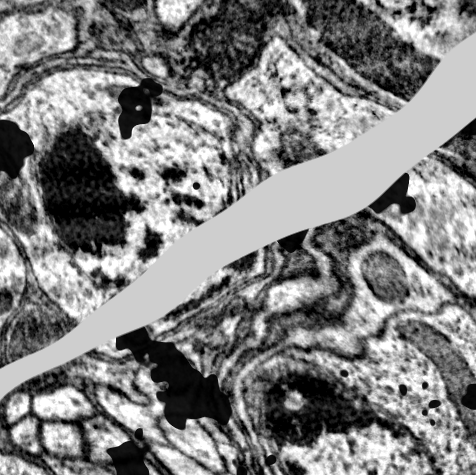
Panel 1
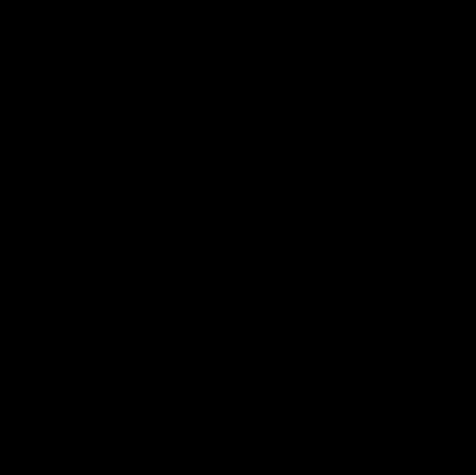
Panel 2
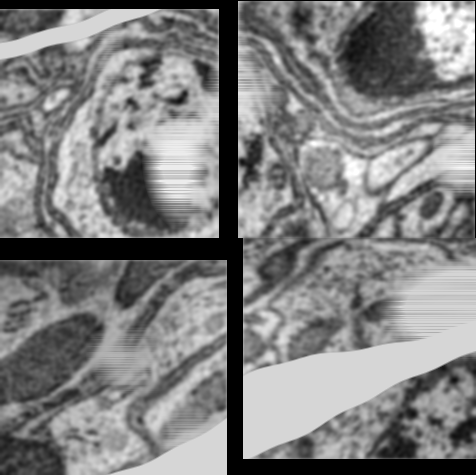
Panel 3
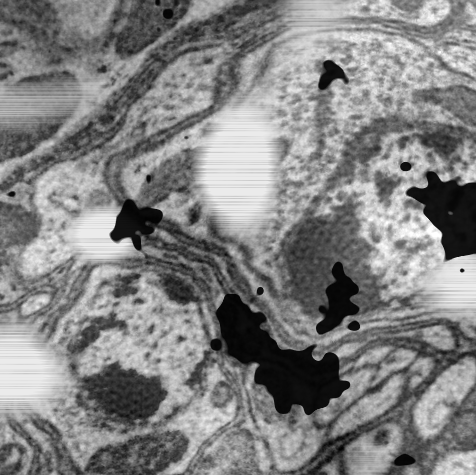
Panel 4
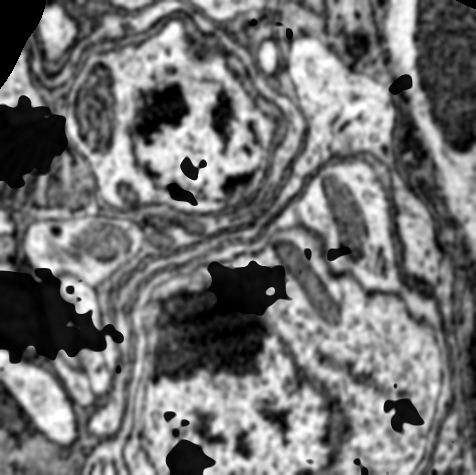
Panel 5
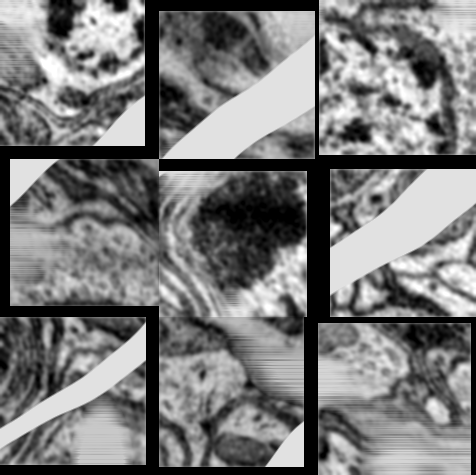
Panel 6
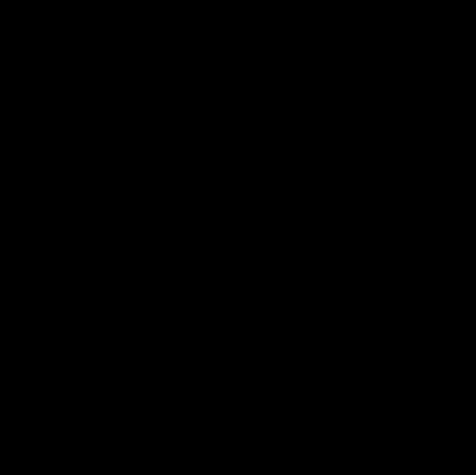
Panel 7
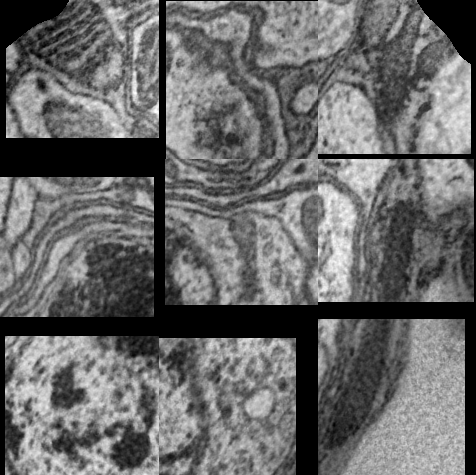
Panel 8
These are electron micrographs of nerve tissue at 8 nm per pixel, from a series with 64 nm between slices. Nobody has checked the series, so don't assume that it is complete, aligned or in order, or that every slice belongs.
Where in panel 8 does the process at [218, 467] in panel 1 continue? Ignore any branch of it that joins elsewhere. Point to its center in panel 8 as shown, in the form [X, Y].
[19, 216]

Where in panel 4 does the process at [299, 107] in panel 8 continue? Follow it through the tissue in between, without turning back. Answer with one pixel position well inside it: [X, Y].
[32, 304]

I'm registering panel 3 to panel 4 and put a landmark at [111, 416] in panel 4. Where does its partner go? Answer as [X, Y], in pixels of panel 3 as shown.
[144, 213]

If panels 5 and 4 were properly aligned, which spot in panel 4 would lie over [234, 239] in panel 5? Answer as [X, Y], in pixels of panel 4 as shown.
[226, 279]

